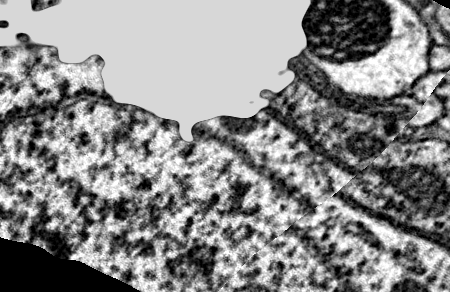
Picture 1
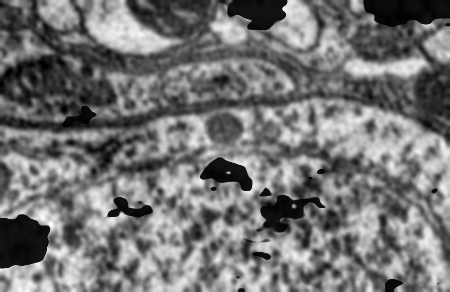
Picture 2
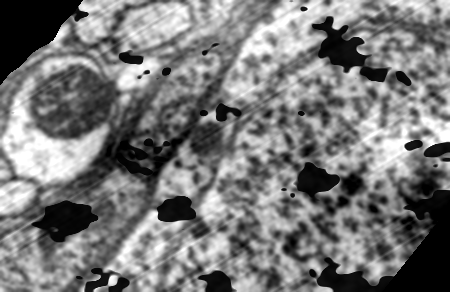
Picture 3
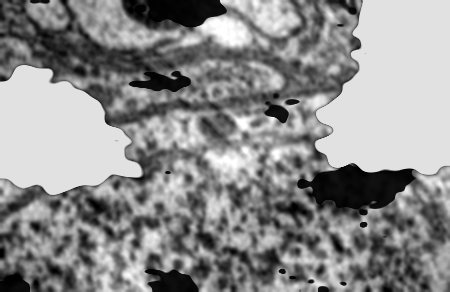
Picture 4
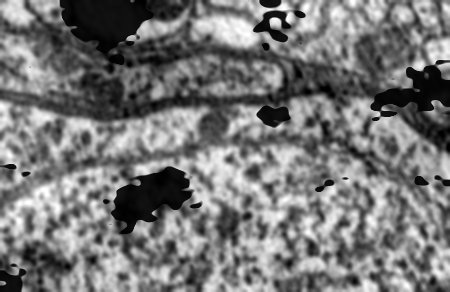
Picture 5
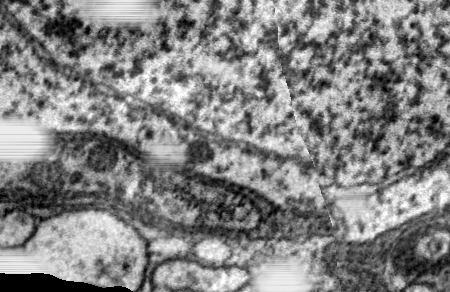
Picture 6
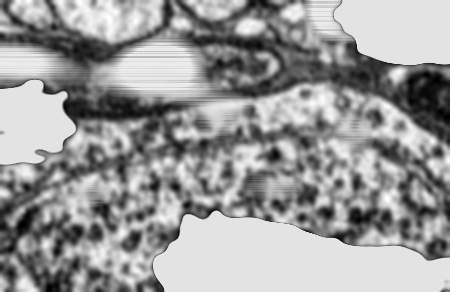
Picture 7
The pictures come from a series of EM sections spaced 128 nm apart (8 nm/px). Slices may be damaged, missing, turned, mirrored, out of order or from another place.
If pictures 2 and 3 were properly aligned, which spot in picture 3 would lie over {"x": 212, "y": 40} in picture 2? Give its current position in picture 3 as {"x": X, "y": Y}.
{"x": 134, "y": 90}

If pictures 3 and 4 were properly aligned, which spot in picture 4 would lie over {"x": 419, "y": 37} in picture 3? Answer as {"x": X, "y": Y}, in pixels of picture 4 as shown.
{"x": 431, "y": 229}

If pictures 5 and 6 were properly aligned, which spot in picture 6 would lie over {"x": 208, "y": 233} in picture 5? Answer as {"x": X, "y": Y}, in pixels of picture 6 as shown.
{"x": 225, "y": 45}

